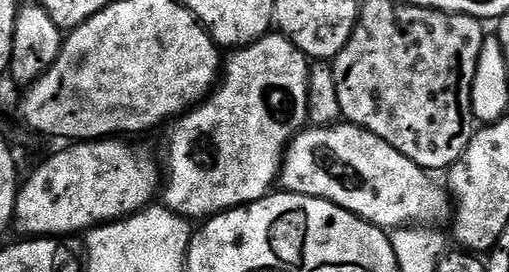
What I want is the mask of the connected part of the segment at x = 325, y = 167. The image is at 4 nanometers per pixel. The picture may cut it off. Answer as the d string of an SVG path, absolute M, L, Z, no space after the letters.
M340 124L329 128L311 126L305 128L291 143L283 155L283 168L279 171L278 185L288 194L313 196L329 200L357 217L371 222L380 230L398 230L404 226L442 227L442 222L450 223L453 218L453 199L442 185L434 182L432 175L423 170L409 156L401 156L393 144L385 144L381 136L373 136L360 126Z

